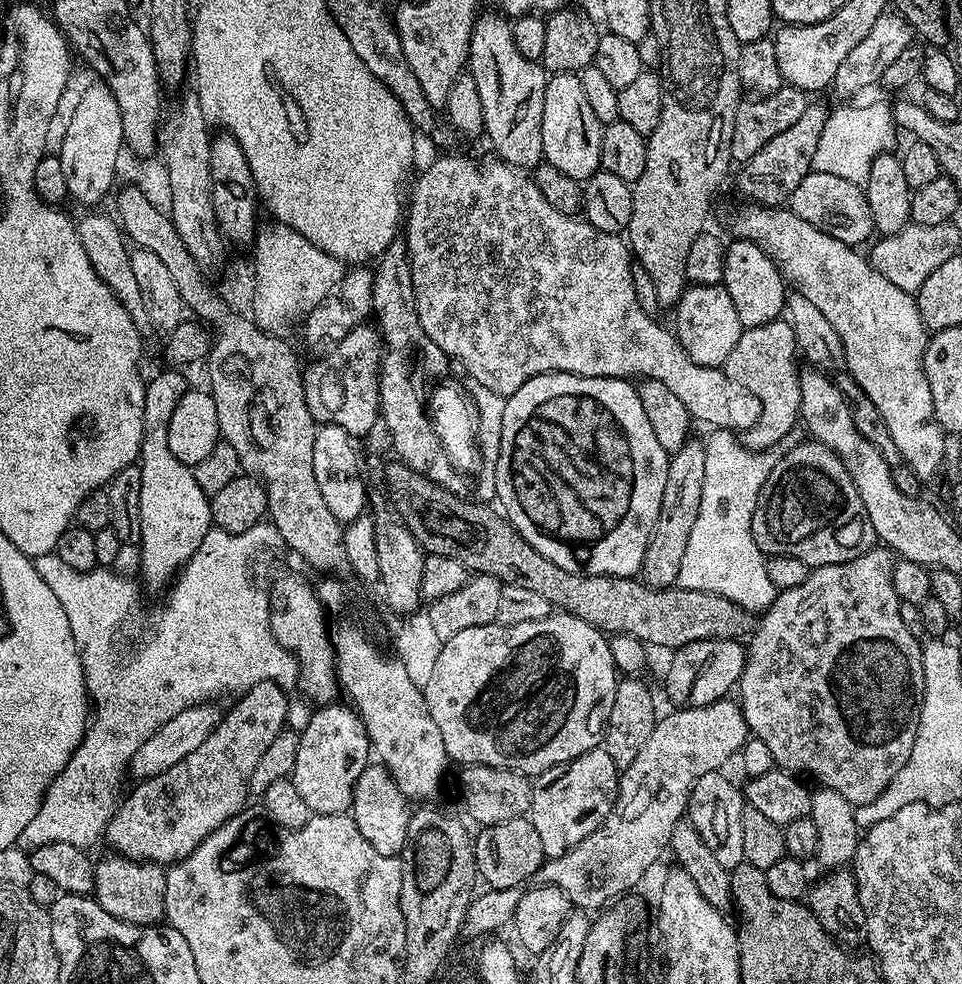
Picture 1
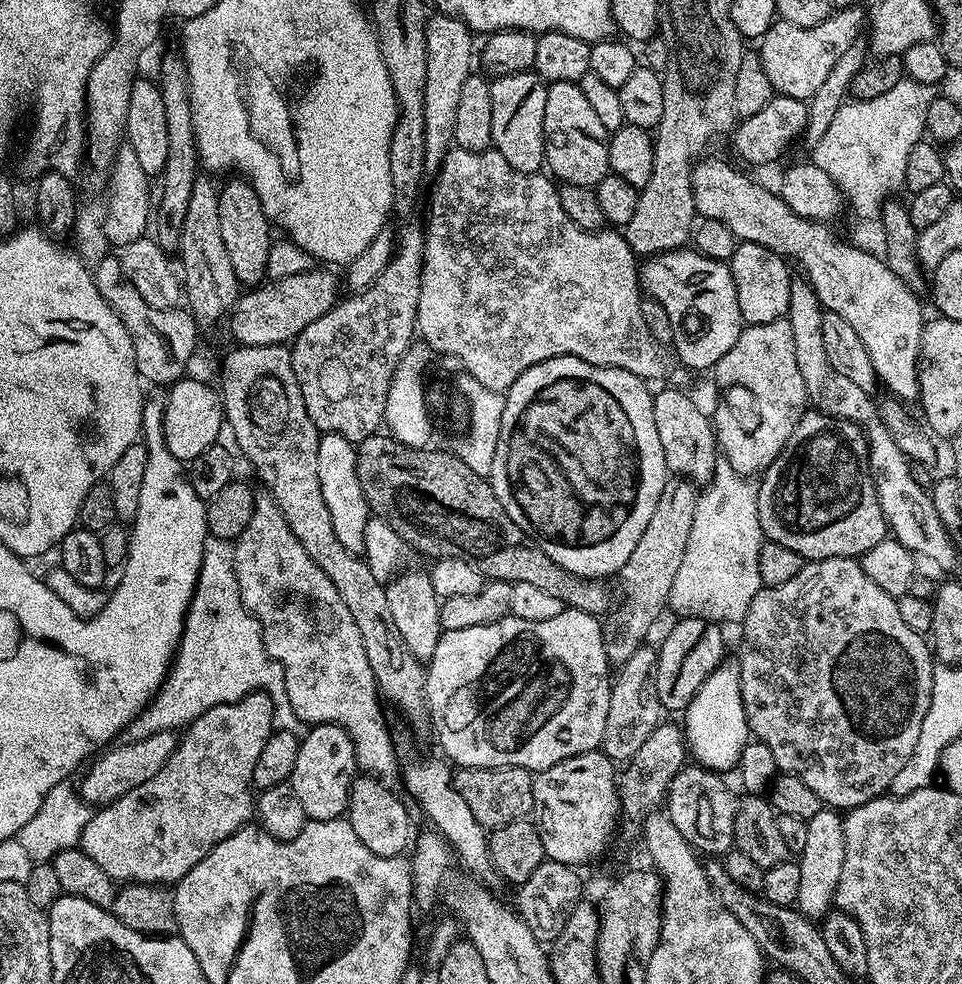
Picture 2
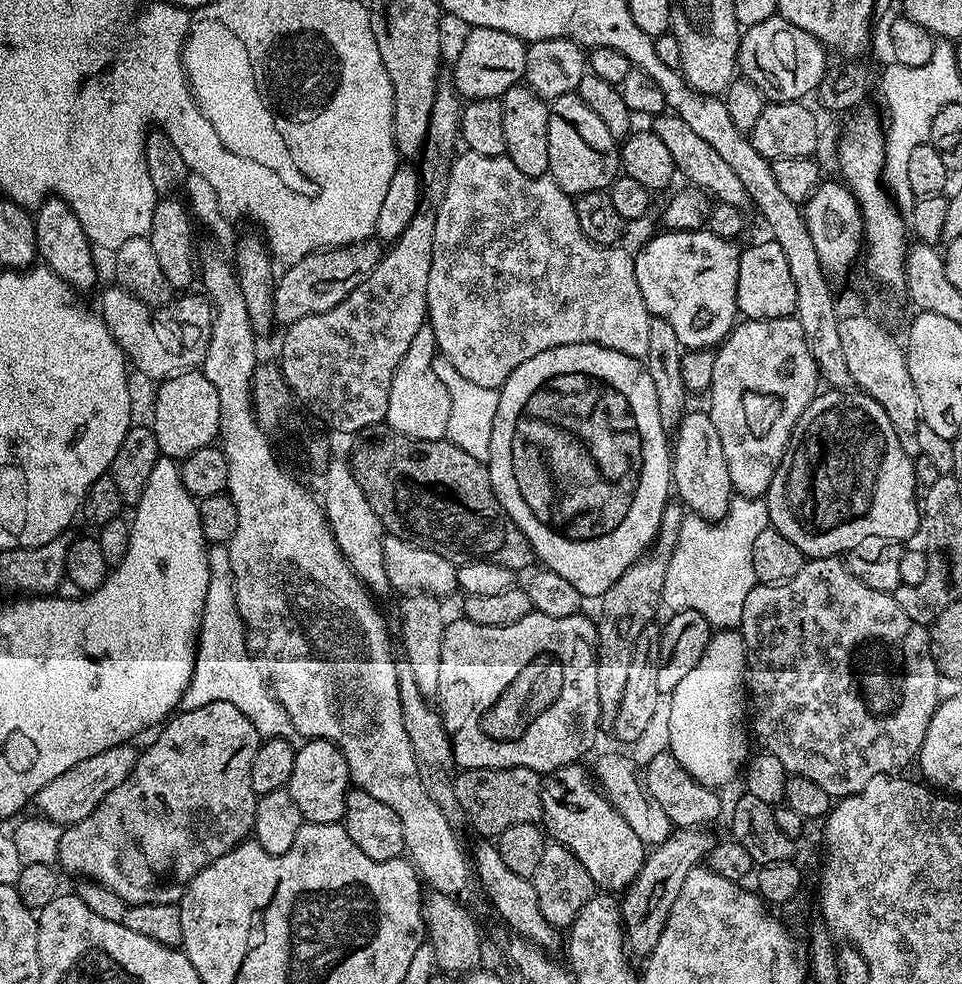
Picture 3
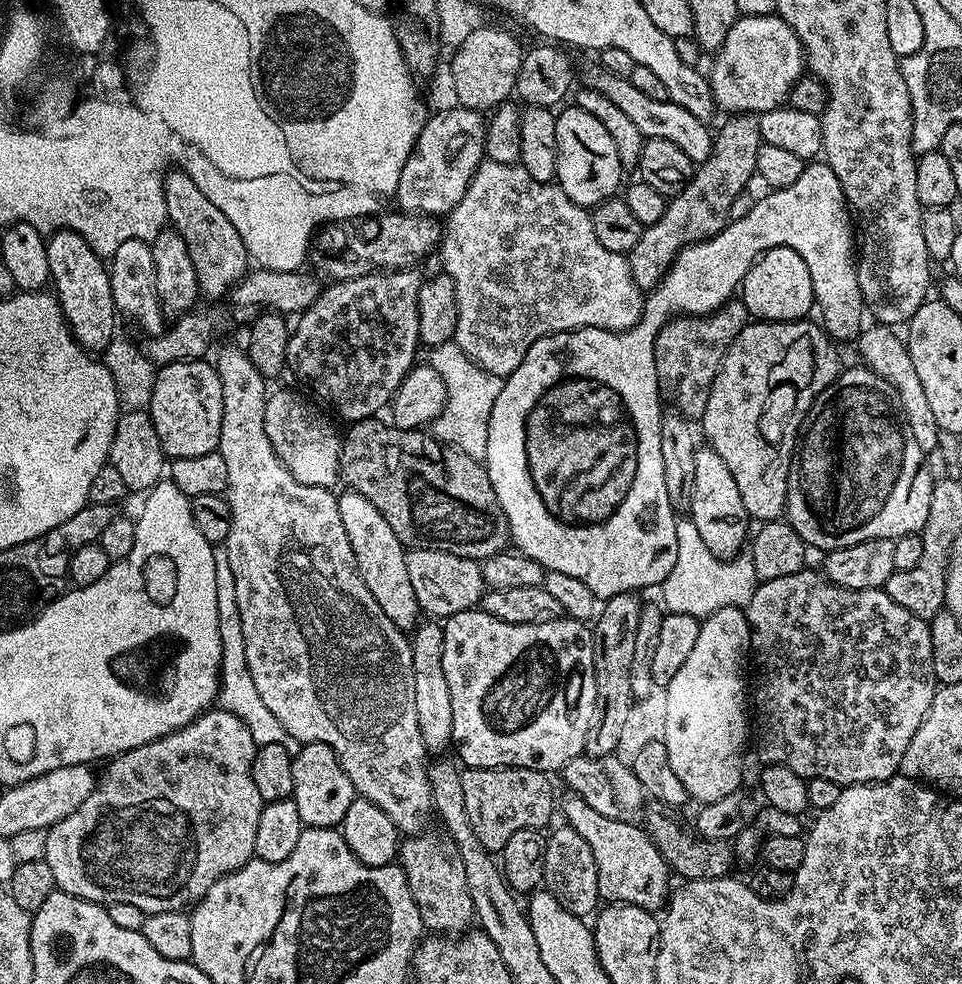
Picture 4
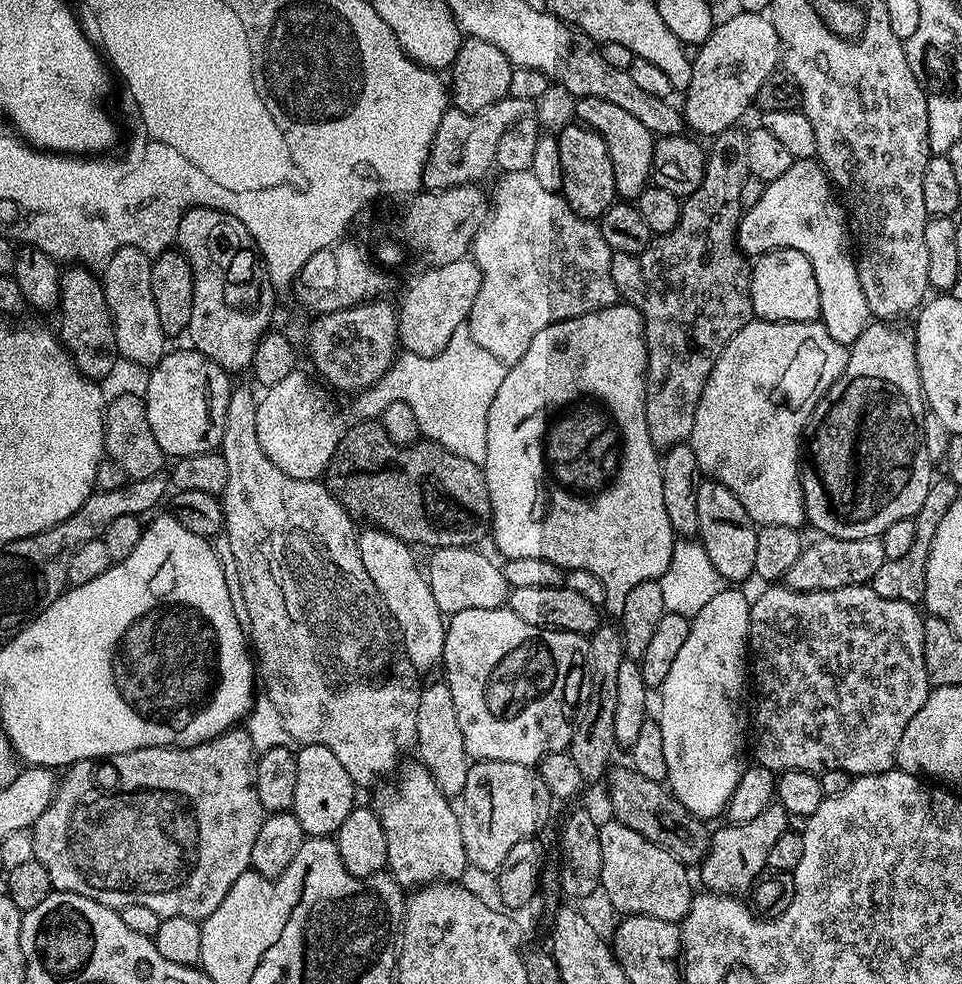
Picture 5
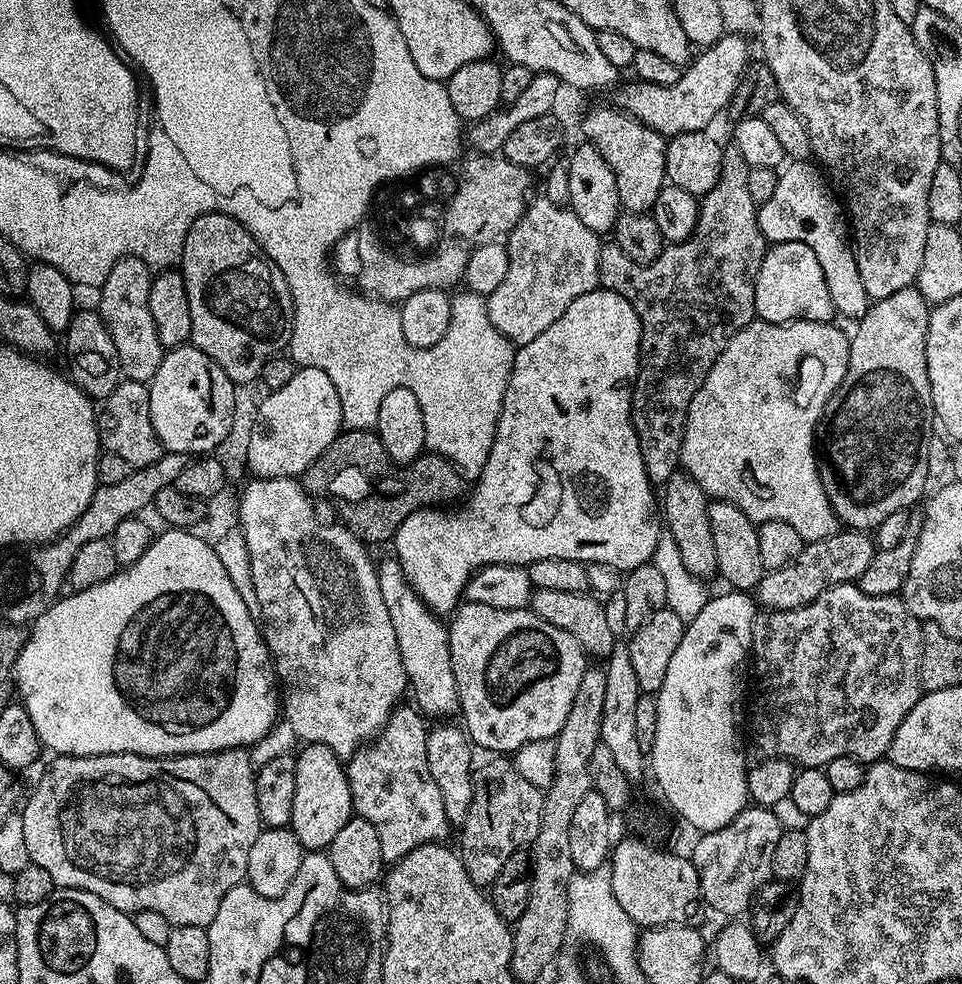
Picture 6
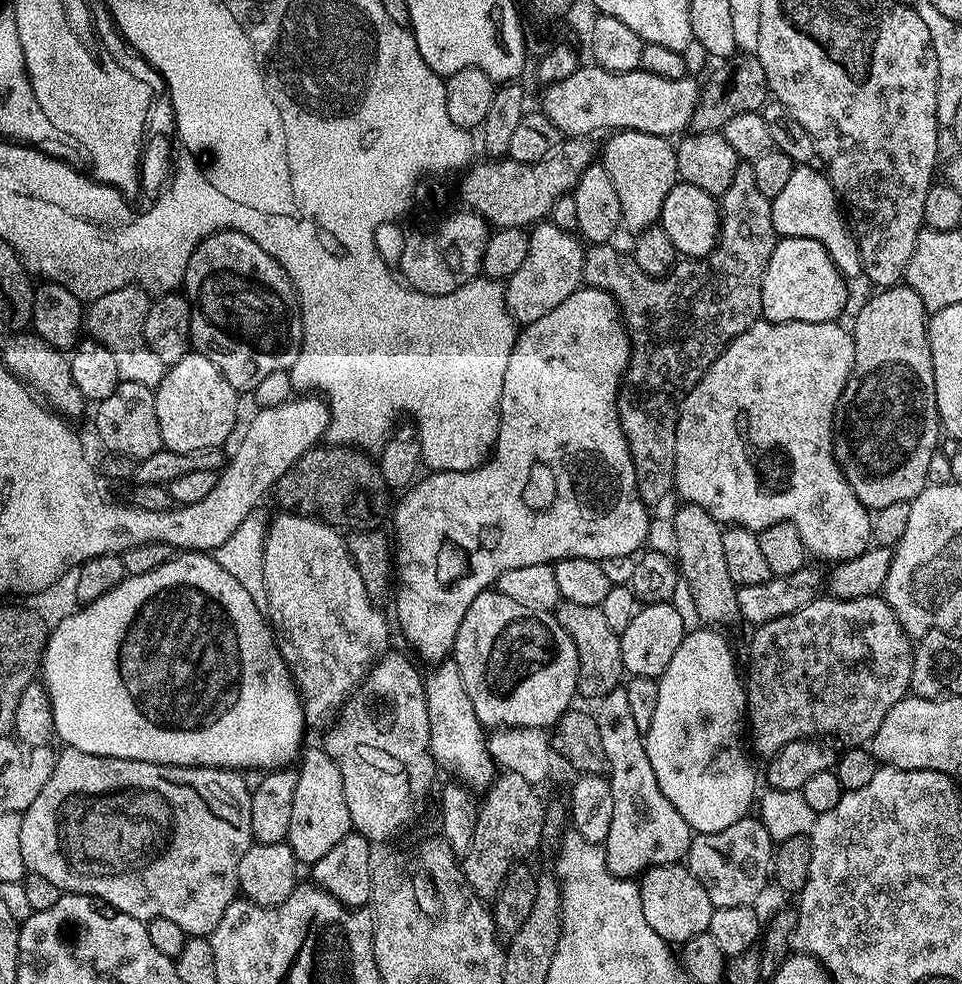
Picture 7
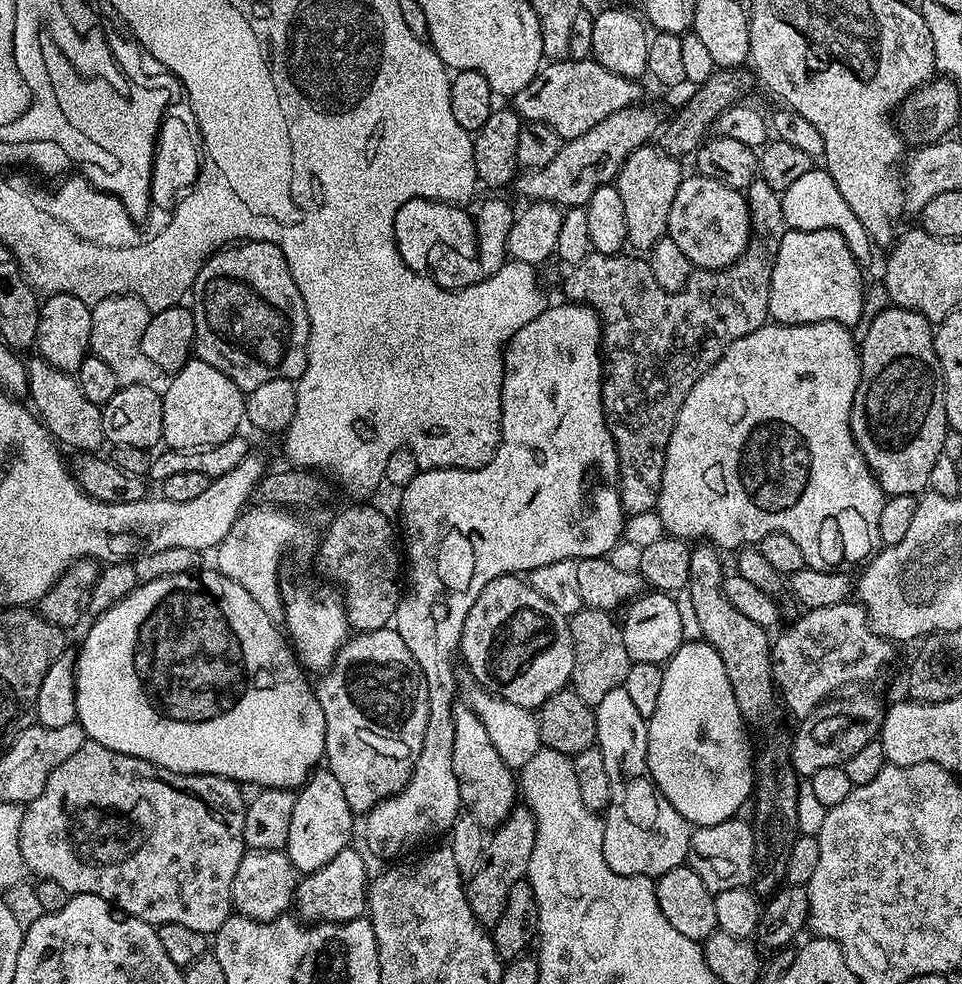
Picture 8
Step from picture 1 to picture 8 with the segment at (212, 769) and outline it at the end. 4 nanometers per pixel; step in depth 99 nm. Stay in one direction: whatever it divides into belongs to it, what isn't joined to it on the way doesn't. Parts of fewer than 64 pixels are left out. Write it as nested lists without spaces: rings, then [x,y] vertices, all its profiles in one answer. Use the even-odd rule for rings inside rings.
[[[86,742],[75,754],[70,754],[62,766],[58,766],[50,774],[46,786],[42,786],[42,794],[28,801],[24,808],[22,830],[20,831],[20,849],[24,859],[25,869],[32,872],[40,880],[58,882],[62,890],[69,894],[94,894],[107,900],[128,915],[144,920],[147,924],[159,926],[162,924],[177,924],[190,926],[190,930],[198,930],[205,934],[214,934],[233,915],[232,883],[234,874],[238,872],[238,862],[242,862],[246,851],[242,826],[244,825],[244,810],[246,796],[243,796],[241,785],[224,776],[197,776],[195,772],[175,772],[159,768],[149,760],[143,760],[130,754],[122,754],[118,750],[110,750],[101,744]]]

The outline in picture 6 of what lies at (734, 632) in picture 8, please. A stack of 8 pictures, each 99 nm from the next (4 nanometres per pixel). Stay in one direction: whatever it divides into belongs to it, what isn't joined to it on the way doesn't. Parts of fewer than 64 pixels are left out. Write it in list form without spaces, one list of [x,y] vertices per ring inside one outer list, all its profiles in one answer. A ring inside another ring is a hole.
[[[676,471],[670,479],[662,485],[662,524],[666,534],[678,542],[678,554],[682,554],[682,563],[690,574],[700,580],[711,581],[711,576],[717,575],[718,553],[714,550],[714,537],[710,531],[710,514],[708,506],[710,498],[683,471]]]

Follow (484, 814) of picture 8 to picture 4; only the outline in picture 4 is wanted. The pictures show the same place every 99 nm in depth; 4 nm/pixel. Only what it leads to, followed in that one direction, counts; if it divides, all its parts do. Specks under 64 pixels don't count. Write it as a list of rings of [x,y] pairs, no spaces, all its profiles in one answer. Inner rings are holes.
[[[351,490],[341,491],[338,496],[338,514],[342,514],[342,526],[346,526],[346,538],[350,538],[350,550],[356,555],[356,565],[366,590],[374,594],[374,602],[382,606],[382,611],[394,626],[402,630],[415,629],[422,616],[418,598],[414,598],[414,586],[410,586],[410,574],[406,574],[406,551],[404,543],[390,530],[386,518],[378,514],[374,502],[366,502],[362,494]]]

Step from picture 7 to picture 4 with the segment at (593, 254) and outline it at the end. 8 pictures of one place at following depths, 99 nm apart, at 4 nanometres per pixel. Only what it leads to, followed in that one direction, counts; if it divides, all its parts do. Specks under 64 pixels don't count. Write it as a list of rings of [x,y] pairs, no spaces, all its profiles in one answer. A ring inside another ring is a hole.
[[[732,114],[727,119],[728,121],[721,126],[720,132],[718,128],[715,133],[712,141],[712,156],[702,161],[693,171],[692,181],[678,195],[671,197],[665,203],[662,218],[658,218],[658,222],[647,225],[638,246],[634,246],[631,252],[627,253],[630,274],[642,290],[655,288],[668,275],[668,267],[686,246],[708,240],[711,236],[717,236],[728,225],[730,202],[734,202],[734,198],[738,198],[738,194],[749,187],[748,179],[756,176],[756,159],[762,143],[759,119],[752,114]],[[733,298],[717,312],[677,316],[660,327],[654,346],[656,377],[661,393],[672,399],[671,407],[675,411],[689,418],[703,417],[720,363],[724,361],[728,347],[749,323],[750,317],[743,299]]]

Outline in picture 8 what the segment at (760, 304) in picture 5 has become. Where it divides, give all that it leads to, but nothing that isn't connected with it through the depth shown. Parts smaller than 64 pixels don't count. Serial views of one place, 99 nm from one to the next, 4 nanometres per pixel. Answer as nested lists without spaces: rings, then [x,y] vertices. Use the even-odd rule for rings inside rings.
[[[798,230],[785,231],[782,246],[778,246],[778,258],[774,262],[770,282],[770,302],[768,315],[778,324],[817,324],[818,322],[838,322],[853,326],[864,316],[864,276],[860,273],[861,261],[850,250],[846,238],[838,230]]]

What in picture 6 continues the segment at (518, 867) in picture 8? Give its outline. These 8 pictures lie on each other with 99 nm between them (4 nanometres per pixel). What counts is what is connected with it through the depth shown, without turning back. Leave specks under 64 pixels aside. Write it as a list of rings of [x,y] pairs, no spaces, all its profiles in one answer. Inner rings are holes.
[[[488,758],[484,765],[472,773],[474,798],[470,798],[470,810],[466,814],[460,832],[460,861],[466,866],[466,874],[474,883],[491,886],[498,878],[506,858],[510,854],[527,849],[538,838],[538,826],[542,822],[544,792],[518,774],[515,763],[508,758]]]

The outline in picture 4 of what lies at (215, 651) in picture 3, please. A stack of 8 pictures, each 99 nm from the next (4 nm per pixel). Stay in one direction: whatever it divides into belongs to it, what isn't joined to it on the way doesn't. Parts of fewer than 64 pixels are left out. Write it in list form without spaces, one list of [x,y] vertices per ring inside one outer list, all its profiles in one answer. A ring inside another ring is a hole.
[[[214,556],[214,570],[218,578],[218,618],[220,619],[220,645],[222,646],[222,658],[220,659],[220,690],[218,704],[225,712],[232,712],[250,730],[257,746],[286,746],[286,750],[296,756],[301,750],[301,743],[295,740],[266,710],[262,698],[258,698],[258,689],[254,687],[254,678],[250,678],[250,670],[246,666],[246,650],[242,642],[242,614],[238,614],[238,598],[234,591],[234,574],[230,571],[230,558]]]

